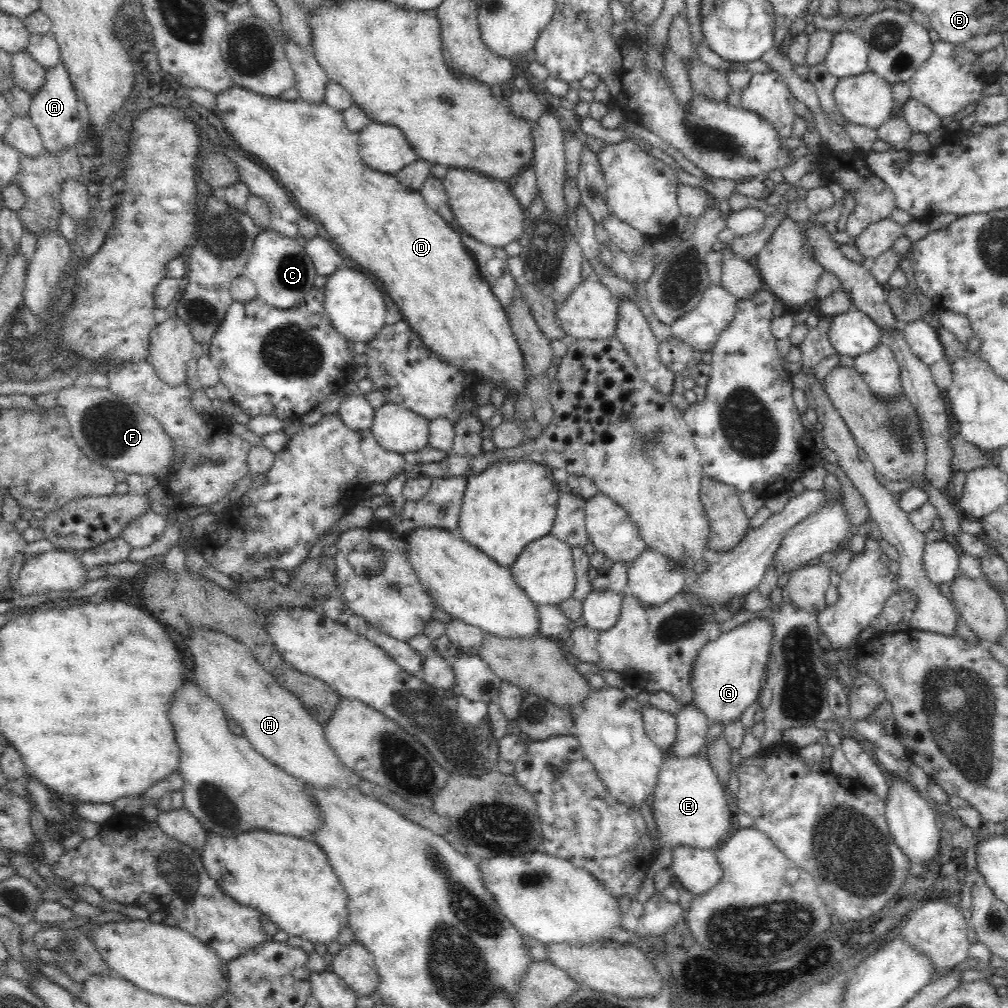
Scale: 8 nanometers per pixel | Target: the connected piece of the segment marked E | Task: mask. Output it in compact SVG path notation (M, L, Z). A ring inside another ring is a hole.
M667 753L658 774L655 798L651 804L663 848L646 872L654 876L658 870L668 868L672 852L678 846L710 850L718 847L722 836L730 828L726 796L723 784L719 782L714 767L704 753L687 757Z

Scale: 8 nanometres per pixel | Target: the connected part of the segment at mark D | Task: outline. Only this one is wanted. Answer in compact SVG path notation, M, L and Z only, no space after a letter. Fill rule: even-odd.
M234 85L225 91L220 91L215 94L216 107L215 109L220 122L222 122L226 132L234 141L236 146L240 146L240 150L248 152L250 156L254 156L256 160L264 162L270 170L274 170L280 178L280 182L294 194L295 204L300 206L301 210L306 210L308 214L312 214L322 226L326 228L332 240L336 244L342 246L342 250L360 266L368 268L376 278L380 278L380 282L384 284L384 290L388 292L388 296L392 298L394 303L398 305L398 310L403 315L403 320L409 324L420 339L425 343L425 346L435 354L440 355L446 363L452 364L467 373L478 374L497 383L496 388L500 388L505 392L506 389L515 389L515 392L524 391L528 384L528 377L524 371L524 360L522 353L518 349L516 339L510 331L510 322L506 313L502 311L502 306L498 304L494 295L490 292L488 283L481 277L477 264L473 261L473 256L462 246L460 237L454 232L454 229L446 224L442 217L434 212L432 208L428 208L420 191L407 187L402 184L396 175L391 175L385 172L378 172L370 168L362 159L357 147L358 133L352 132L346 125L343 119L343 112L336 111L327 106L324 102L311 102L310 100L298 97L295 100L284 100L281 97L269 97L246 90L241 86Z

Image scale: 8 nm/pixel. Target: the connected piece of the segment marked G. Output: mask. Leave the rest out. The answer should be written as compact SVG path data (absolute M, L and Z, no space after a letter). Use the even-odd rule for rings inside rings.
M768 617L752 618L730 631L724 631L716 640L705 644L696 656L694 670L692 670L692 689L694 700L692 703L702 709L708 715L709 722L728 724L740 719L742 711L757 700L767 670L767 662L770 658L771 642L773 639L773 624Z

